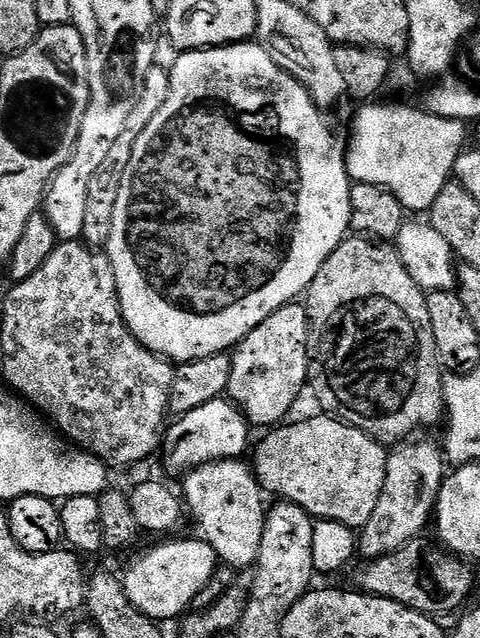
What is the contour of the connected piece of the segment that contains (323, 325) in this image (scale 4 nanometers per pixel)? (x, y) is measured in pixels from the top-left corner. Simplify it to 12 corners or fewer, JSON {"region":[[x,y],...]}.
{"region":[[345,238],[307,287],[322,411],[395,446],[444,419],[423,289]]}

